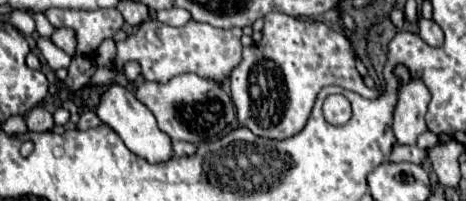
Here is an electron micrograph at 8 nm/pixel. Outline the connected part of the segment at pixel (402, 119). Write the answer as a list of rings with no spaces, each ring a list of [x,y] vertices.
[[[397,66],[395,74],[401,86],[399,86],[399,100],[395,106],[393,132],[395,132],[397,144],[413,146],[417,144],[417,136],[427,130],[425,112],[427,112],[431,94],[427,86],[421,80],[411,78],[411,74],[403,66]]]

